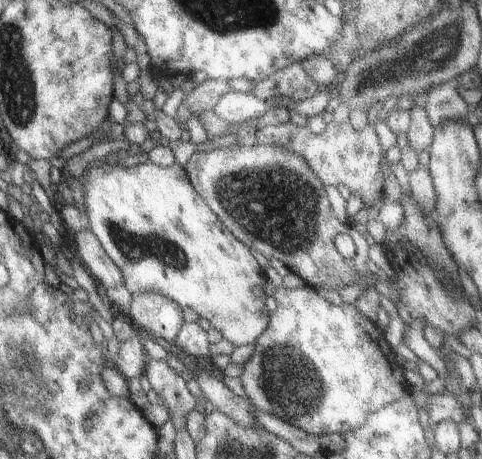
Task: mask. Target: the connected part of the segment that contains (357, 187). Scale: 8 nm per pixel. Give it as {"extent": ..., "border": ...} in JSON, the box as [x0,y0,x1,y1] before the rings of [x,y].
{"extent":[251,120,384,208],"border":[[[331,120],[325,125],[324,130],[317,134],[312,133],[307,126],[295,126],[291,122],[273,126],[265,125],[251,132],[251,140],[253,145],[273,145],[274,147],[282,147],[289,152],[300,155],[311,169],[311,172],[323,185],[331,184],[331,186],[335,187],[343,186],[348,188],[350,194],[360,196],[366,208],[384,194],[381,188],[383,167],[380,165],[383,152],[379,148],[379,141],[375,131],[368,124],[362,130],[355,131],[348,122],[338,123]]]}

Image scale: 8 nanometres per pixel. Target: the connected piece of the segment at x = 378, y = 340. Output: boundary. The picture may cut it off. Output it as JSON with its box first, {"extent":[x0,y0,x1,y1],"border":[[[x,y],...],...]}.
{"extent":[240,284,410,436],"border":[[[307,284],[301,288],[286,289],[282,285],[275,287],[273,298],[276,302],[275,310],[269,312],[268,323],[265,330],[255,339],[254,349],[251,356],[242,364],[240,378],[244,396],[250,404],[261,412],[270,414],[283,422],[296,426],[307,434],[320,436],[325,433],[344,432],[355,430],[364,423],[368,414],[379,410],[383,405],[399,399],[403,394],[409,394],[410,389],[406,386],[402,370],[395,362],[394,354],[385,341],[384,333],[376,324],[365,317],[353,304],[341,303],[335,306],[329,304],[319,293],[318,288]]]}

